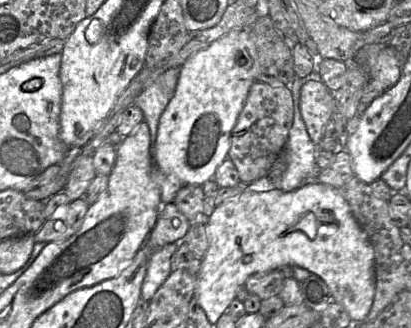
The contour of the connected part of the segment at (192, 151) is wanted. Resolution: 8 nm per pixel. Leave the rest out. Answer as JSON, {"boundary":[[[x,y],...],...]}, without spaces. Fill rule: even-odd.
{"boundary":[[[233,29],[206,48],[193,53],[180,67],[175,92],[160,116],[156,144],[155,164],[165,174],[178,178],[183,185],[202,185],[214,178],[218,166],[228,158],[231,131],[241,113],[250,87],[256,81],[259,59],[255,43],[244,29]],[[238,54],[247,59],[245,65],[237,63]]]}

